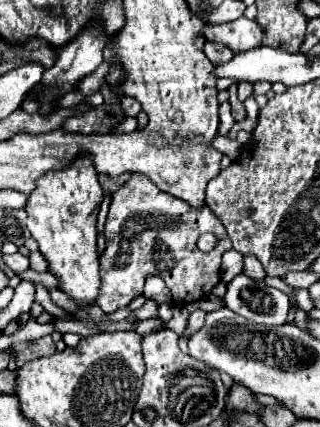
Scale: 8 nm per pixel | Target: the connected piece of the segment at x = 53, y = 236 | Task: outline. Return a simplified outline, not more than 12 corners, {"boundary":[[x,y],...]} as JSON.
{"boundary":[[82,159],[38,181],[28,229],[80,307],[100,291],[104,199]]}

